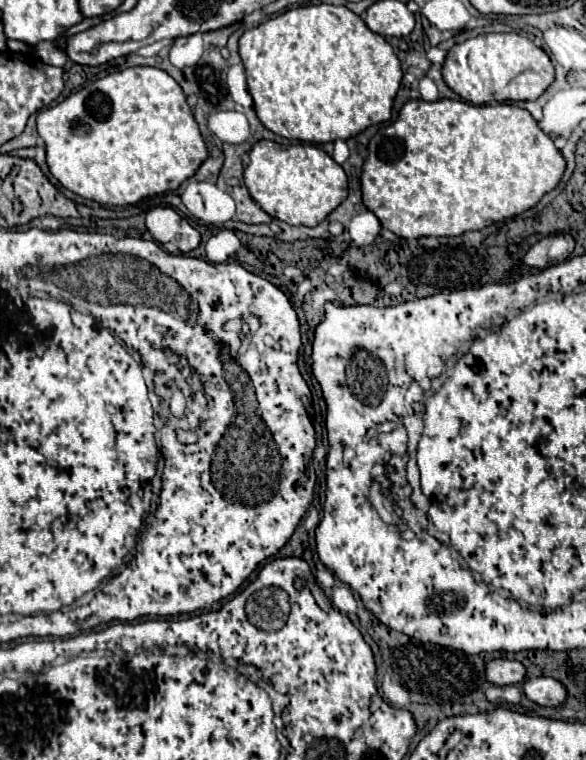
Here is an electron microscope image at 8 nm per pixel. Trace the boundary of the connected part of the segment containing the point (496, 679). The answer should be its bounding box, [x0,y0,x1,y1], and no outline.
[486,658,526,686]

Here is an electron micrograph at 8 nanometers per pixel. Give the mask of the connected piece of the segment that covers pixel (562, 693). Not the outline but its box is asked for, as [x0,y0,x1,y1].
[524,676,566,706]

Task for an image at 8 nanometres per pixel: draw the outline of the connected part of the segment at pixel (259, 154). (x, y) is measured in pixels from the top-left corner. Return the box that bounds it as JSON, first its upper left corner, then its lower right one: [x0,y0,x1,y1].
[244,140,348,226]

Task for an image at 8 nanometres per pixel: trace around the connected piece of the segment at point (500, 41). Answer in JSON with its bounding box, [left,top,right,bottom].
[442,34,554,102]

